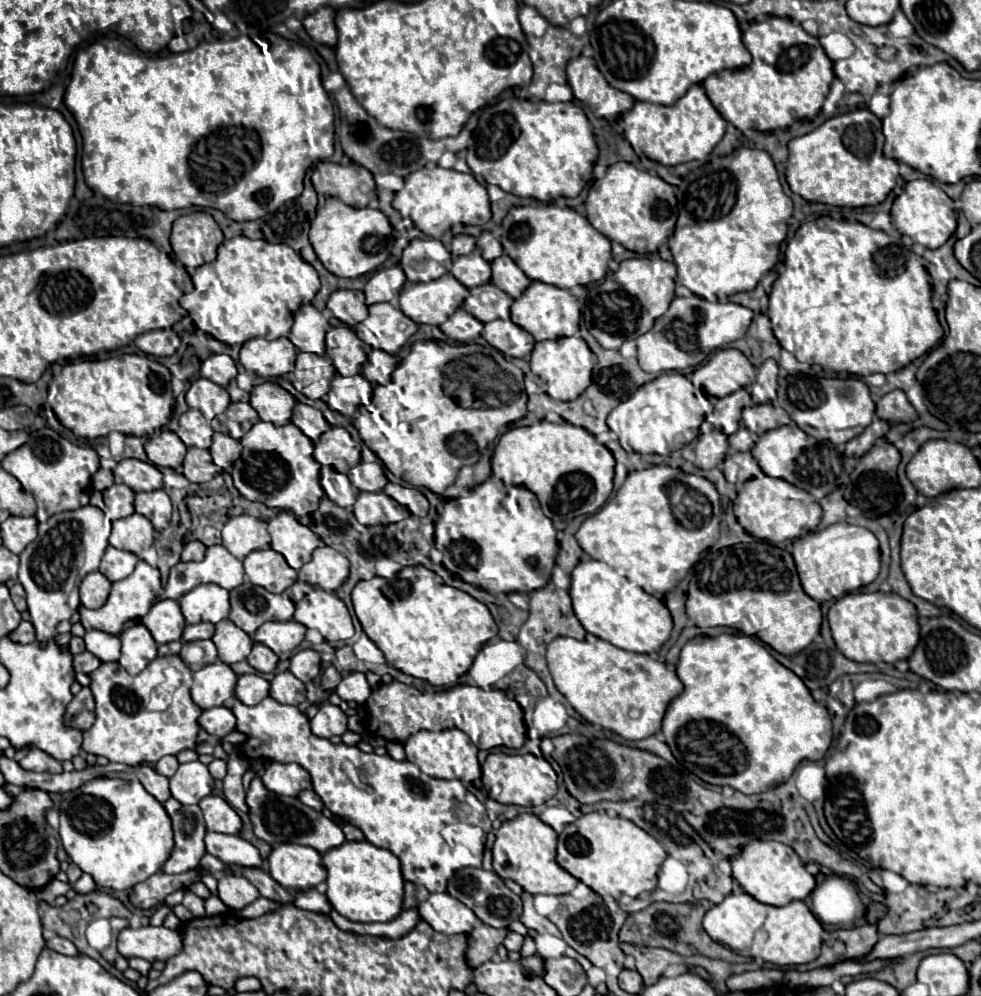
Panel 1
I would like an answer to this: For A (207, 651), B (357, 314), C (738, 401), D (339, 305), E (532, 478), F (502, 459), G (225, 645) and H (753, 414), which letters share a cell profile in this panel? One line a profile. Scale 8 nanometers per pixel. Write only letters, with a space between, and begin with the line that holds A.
A
B D
C
E F
G
H

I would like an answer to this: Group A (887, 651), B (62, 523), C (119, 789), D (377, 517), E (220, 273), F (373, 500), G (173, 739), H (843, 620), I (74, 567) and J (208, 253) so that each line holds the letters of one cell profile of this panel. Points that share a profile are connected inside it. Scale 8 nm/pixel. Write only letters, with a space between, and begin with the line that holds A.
A H
B I
C
D F
E
G
J

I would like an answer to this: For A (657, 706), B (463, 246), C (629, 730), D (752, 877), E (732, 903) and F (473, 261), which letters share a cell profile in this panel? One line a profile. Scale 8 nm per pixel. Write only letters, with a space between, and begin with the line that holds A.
A C
B
D
E
F

